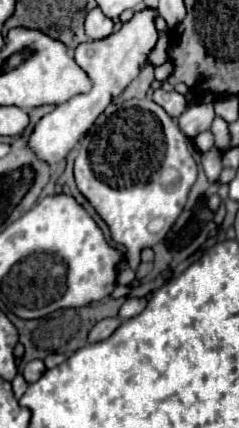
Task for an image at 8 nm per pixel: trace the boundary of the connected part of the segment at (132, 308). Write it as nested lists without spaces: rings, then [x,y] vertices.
[[[131,296],[131,298],[127,298],[125,304],[121,306],[119,318],[123,318],[123,320],[133,318],[133,316],[137,316],[145,306],[147,306],[147,298],[135,298],[135,296]]]

